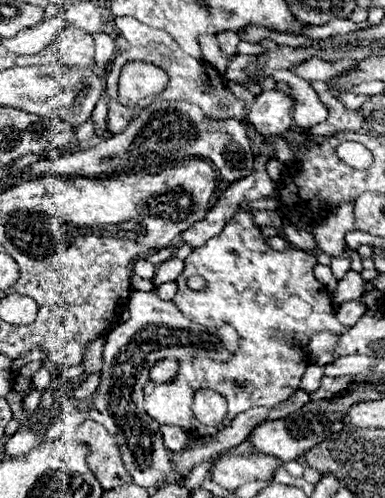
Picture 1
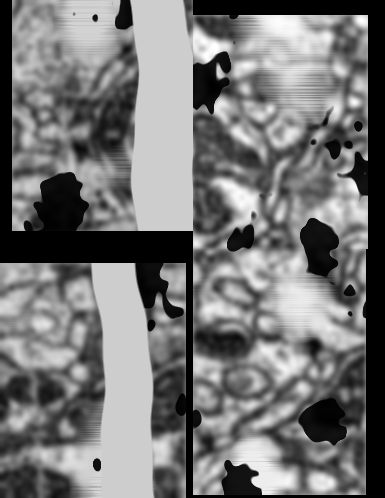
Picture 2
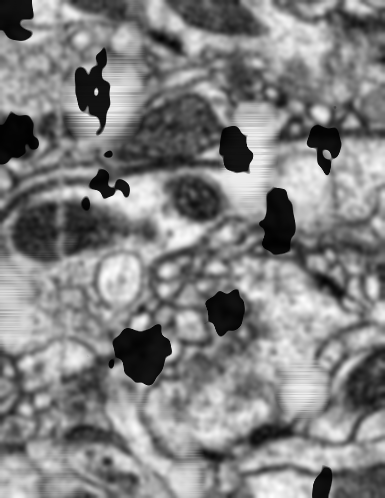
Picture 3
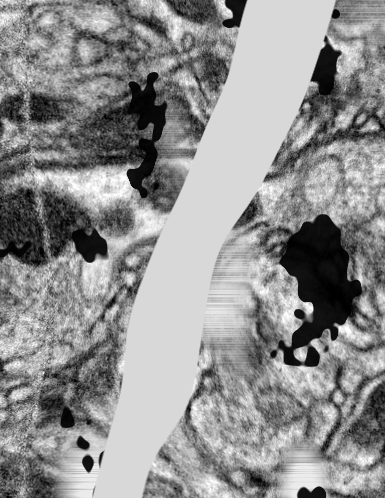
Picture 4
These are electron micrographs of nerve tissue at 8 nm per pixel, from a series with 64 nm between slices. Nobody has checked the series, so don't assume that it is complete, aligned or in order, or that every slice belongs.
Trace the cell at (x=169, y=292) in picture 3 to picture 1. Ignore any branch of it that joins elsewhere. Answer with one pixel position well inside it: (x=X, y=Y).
(x=138, y=284)

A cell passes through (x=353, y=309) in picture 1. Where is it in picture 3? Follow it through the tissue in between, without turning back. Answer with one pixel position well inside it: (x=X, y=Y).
(x=355, y=290)

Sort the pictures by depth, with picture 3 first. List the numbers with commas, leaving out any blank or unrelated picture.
3, 4, 2, 1

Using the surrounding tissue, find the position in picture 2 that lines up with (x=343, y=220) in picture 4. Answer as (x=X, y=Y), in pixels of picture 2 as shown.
(x=344, y=231)

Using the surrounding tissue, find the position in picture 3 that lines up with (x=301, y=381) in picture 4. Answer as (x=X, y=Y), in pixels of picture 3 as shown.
(x=278, y=364)

